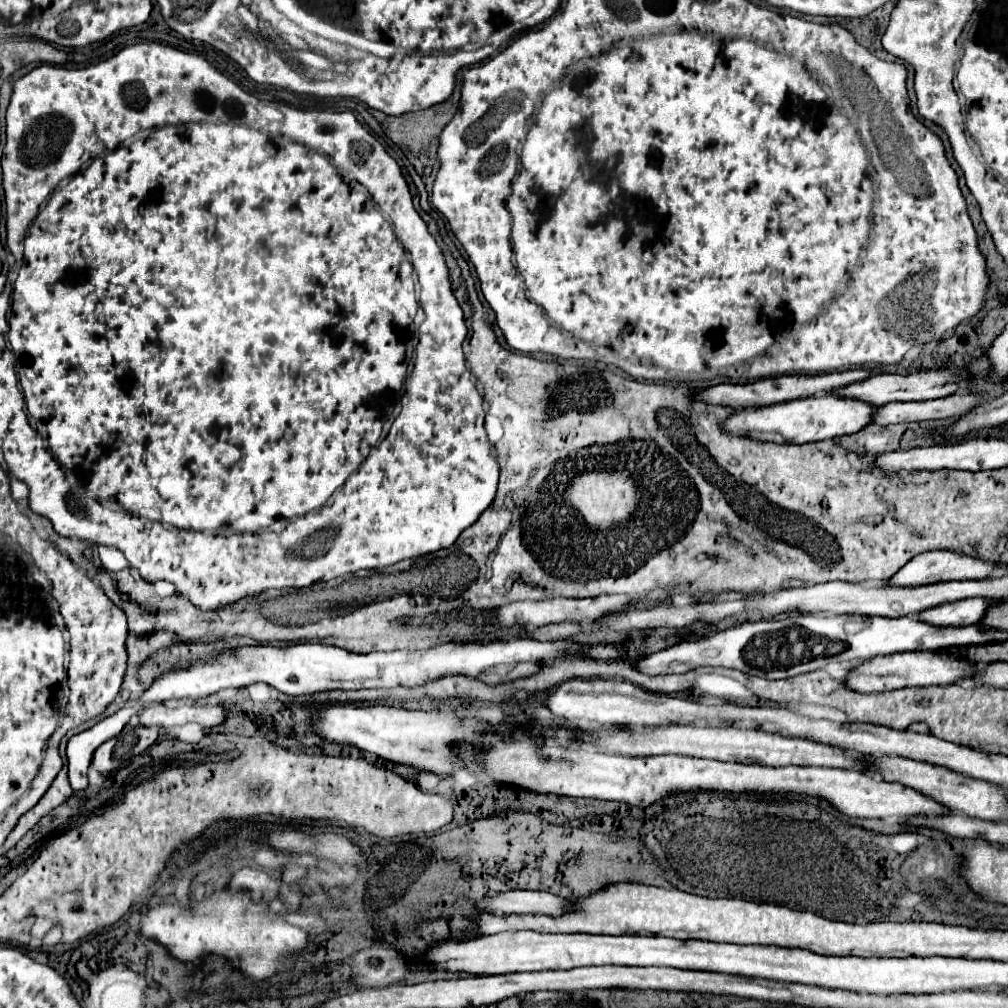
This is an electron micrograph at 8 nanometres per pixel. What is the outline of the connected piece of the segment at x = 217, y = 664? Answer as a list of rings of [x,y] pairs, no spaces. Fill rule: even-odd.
[[[693,623],[693,627],[687,627],[685,631],[677,629],[657,629],[657,631],[635,631],[629,635],[629,639],[621,645],[615,643],[597,643],[597,645],[583,645],[573,639],[557,639],[557,641],[535,641],[535,639],[511,639],[511,641],[493,641],[493,643],[443,643],[431,649],[423,651],[391,651],[391,653],[349,653],[341,647],[331,645],[319,645],[319,643],[299,643],[293,647],[241,647],[235,653],[217,653],[217,657],[209,663],[193,663],[187,669],[167,671],[161,675],[137,701],[131,701],[127,707],[119,709],[115,715],[99,721],[91,729],[73,735],[67,743],[67,767],[69,767],[69,785],[73,791],[87,789],[87,769],[91,765],[95,749],[113,739],[121,733],[121,729],[129,723],[133,715],[137,715],[141,709],[145,709],[151,703],[165,703],[169,699],[205,699],[213,693],[219,693],[223,689],[241,689],[251,683],[267,683],[275,687],[277,691],[285,695],[311,695],[321,691],[333,691],[333,689],[393,689],[399,685],[405,687],[421,687],[441,677],[451,675],[465,675],[479,679],[487,685],[501,685],[517,679],[525,679],[531,675],[537,675],[543,667],[553,665],[565,657],[577,657],[577,659],[593,659],[595,653],[609,653],[611,661],[603,663],[615,663],[625,661],[627,655],[631,657],[645,657],[663,649],[669,649],[681,641],[691,639],[703,639],[709,637],[715,625],[711,623]]]

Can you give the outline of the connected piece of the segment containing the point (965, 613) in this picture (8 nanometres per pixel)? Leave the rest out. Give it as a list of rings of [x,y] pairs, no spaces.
[[[979,597],[961,599],[955,603],[945,603],[945,605],[921,611],[917,619],[935,627],[967,627],[967,625],[979,623],[989,603],[991,603],[989,599],[979,599]]]

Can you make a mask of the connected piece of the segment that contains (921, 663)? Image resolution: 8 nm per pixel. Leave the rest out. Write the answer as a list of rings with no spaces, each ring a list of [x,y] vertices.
[[[907,651],[903,655],[887,655],[887,657],[875,657],[863,661],[843,677],[843,685],[857,693],[881,693],[881,691],[893,691],[903,687],[925,687],[925,685],[951,685],[951,683],[971,679],[975,669],[977,669],[975,663],[957,659],[955,655],[949,653]]]

